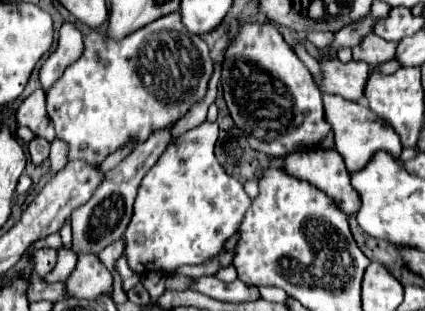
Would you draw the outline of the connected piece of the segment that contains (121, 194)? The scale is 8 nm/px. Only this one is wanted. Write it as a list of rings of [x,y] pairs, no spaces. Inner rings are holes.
[[[166,129],[166,133],[152,133],[146,143],[138,145],[138,149],[134,149],[126,159],[122,159],[114,169],[106,171],[104,181],[96,187],[92,197],[84,205],[74,209],[70,219],[72,219],[72,251],[76,255],[82,255],[82,253],[98,255],[106,245],[112,245],[122,239],[130,223],[132,203],[134,203],[138,185],[142,177],[150,171],[154,161],[158,161],[158,157],[164,153],[164,149],[168,147],[168,141],[170,141],[170,129]]]

